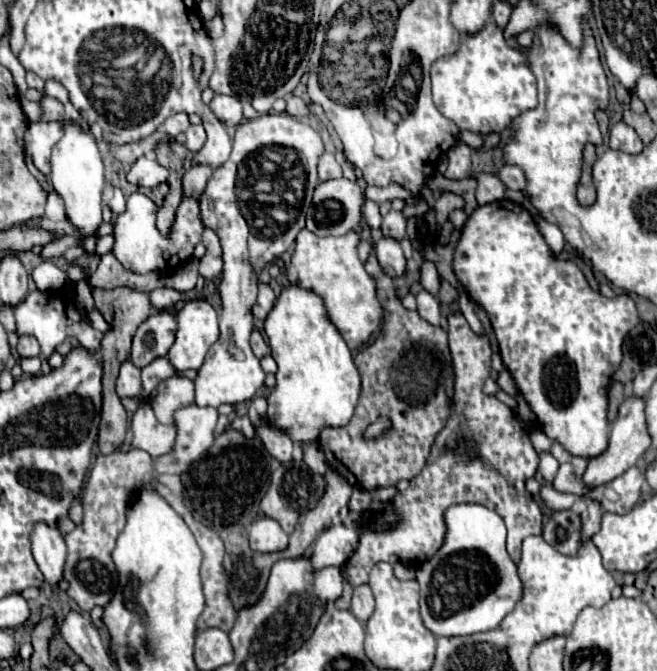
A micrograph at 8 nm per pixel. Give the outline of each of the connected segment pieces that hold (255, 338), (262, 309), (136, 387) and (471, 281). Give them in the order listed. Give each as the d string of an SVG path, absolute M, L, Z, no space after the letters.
M254 329L254 331L252 331L250 345L252 345L252 351L254 351L254 355L256 355L258 359L270 353L270 349L268 349L268 345L266 345L266 341L262 339L262 335L260 335L260 331L258 331L258 329Z
M260 283L260 287L258 287L258 299L256 299L254 307L252 307L254 317L260 319L260 321L264 321L268 317L268 313L272 311L274 303L276 303L276 295L272 293L272 289L268 285Z
M122 361L120 373L116 379L116 393L120 397L138 397L140 395L140 369L130 361Z
M508 199L482 205L468 217L452 265L468 297L488 313L498 337L502 361L534 411L542 431L572 455L600 455L608 447L606 413L610 377L622 363L624 337L640 321L634 301L628 295L608 299L592 291L580 267L572 261L560 261L546 245L534 217L522 205Z

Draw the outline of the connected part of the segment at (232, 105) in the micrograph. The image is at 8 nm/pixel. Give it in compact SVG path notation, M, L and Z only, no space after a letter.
M214 95L210 109L226 127L236 127L242 121L242 103L236 97Z

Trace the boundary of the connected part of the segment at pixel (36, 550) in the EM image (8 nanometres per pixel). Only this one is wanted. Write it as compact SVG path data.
M40 521L32 527L30 541L32 541L32 555L44 579L56 587L56 583L62 579L62 567L66 559L66 543L62 533L54 525Z

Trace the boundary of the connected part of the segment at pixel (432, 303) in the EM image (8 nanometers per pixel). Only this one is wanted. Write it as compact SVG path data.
M422 289L416 295L416 301L418 301L418 313L420 313L420 317L424 317L430 325L440 325L442 317L440 317L440 303L438 303L438 299L432 293L428 293L428 291Z

